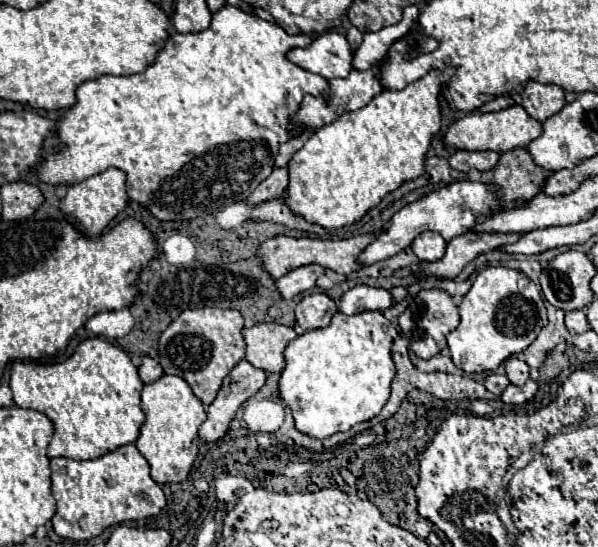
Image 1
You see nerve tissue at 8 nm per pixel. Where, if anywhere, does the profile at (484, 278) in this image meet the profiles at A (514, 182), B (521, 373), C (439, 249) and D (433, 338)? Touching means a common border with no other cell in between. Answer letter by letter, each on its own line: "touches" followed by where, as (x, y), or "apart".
A: apart
B: touches (510, 356)
C: apart
D: touches (455, 329)

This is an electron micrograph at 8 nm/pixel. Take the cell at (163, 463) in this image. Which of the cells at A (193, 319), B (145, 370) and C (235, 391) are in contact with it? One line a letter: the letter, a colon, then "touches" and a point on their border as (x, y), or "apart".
A: touches (189, 386)
B: touches (155, 380)
C: touches (201, 423)

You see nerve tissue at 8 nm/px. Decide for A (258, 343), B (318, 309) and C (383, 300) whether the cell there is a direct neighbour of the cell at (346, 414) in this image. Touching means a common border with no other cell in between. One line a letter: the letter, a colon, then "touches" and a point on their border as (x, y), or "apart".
A: touches (283, 353)
B: touches (324, 326)
C: touches (360, 312)

